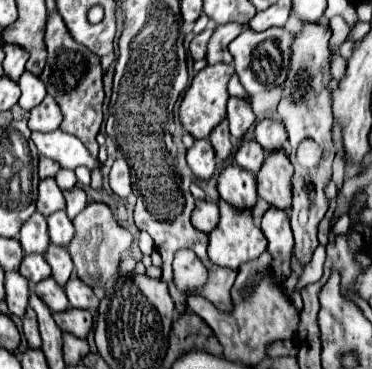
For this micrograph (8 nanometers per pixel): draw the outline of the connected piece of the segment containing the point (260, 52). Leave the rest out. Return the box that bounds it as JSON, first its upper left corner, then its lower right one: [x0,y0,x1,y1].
[228,28,292,96]

